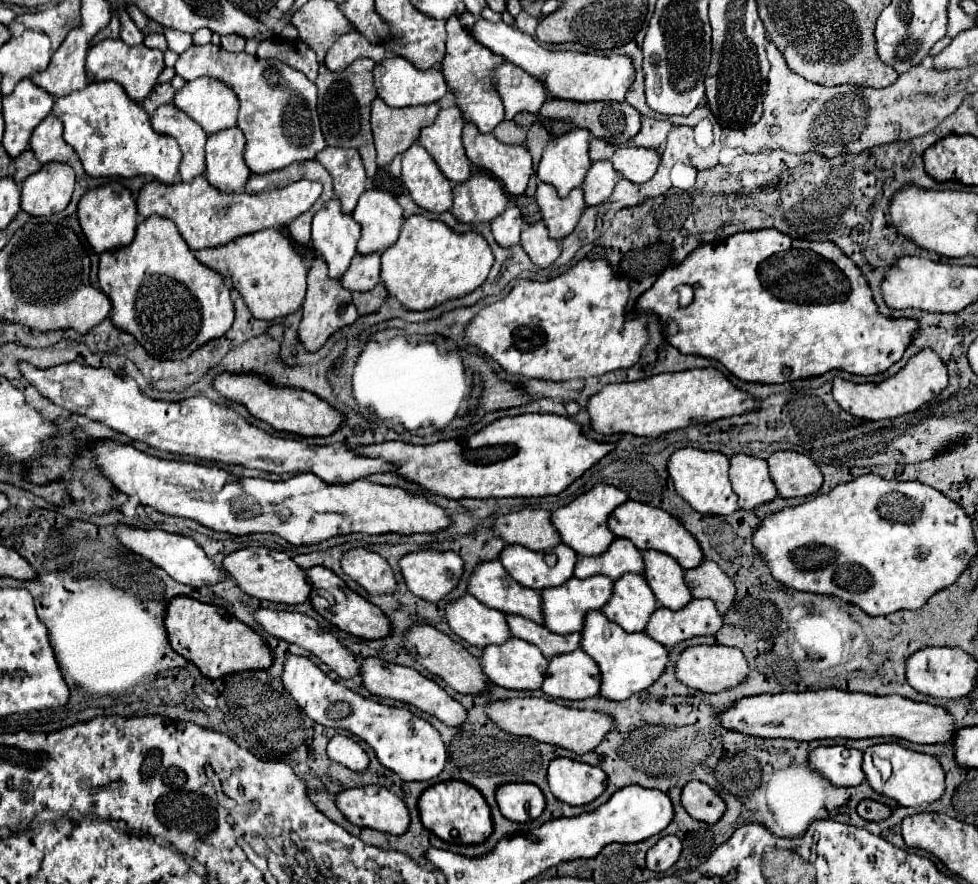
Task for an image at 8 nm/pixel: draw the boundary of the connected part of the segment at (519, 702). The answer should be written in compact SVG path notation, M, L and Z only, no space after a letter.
M506 698L506 700L494 700L484 706L484 712L490 722L494 722L500 730L516 736L528 736L538 742L556 744L568 750L574 750L578 754L594 750L598 742L612 730L612 718L600 712L590 710L576 710L566 708L562 704L544 700L544 698Z

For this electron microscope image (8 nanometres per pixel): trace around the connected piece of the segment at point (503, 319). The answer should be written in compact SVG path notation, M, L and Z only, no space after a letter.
M580 260L568 272L548 282L520 280L504 300L498 300L482 308L466 326L464 340L470 346L478 346L508 374L520 374L524 378L564 382L574 378L588 378L606 374L620 368L630 368L638 362L640 350L646 344L646 320L638 316L626 316L630 286L628 280L618 278L608 262Z

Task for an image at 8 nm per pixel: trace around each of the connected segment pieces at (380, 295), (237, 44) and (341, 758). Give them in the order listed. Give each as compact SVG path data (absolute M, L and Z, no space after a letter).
M382 282L376 284L368 292L352 292L354 306L358 308L358 314L372 314L372 312L376 312L382 306L382 302L384 302L386 296L388 296L388 292L386 292L386 288L384 288Z
M236 34L222 36L222 42L220 42L220 46L228 52L242 52L244 44L246 44L246 40L242 40L242 36L236 36Z
M338 734L328 742L328 758L350 770L366 770L368 766L368 756L360 744L344 734Z

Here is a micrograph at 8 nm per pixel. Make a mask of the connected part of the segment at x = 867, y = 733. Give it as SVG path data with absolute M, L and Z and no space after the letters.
M818 690L818 692L782 692L748 696L736 700L732 706L718 710L718 724L744 736L758 738L790 738L790 740L818 740L818 738L872 738L896 736L916 744L950 742L956 730L952 718L932 704L912 702L902 696L880 698L860 692Z

